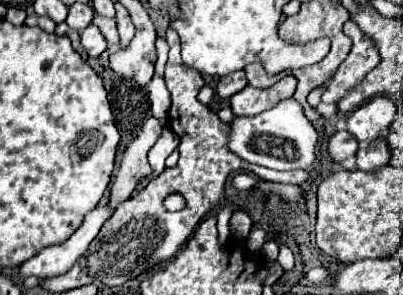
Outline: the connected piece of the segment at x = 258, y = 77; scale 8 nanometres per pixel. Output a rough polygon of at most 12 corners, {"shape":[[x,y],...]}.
{"shape":[[246,65],[250,87],[272,87],[282,75],[268,77],[262,65]]}

